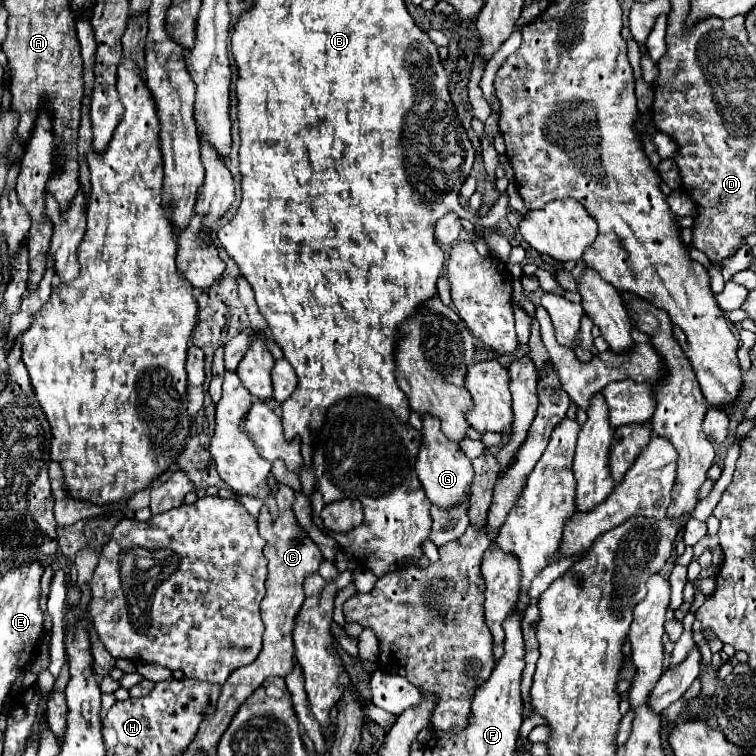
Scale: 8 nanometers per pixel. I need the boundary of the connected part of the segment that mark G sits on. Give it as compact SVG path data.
M421 415L423 419L423 429L421 429L421 445L419 445L419 453L417 453L417 463L415 463L415 471L419 475L419 481L429 497L431 503L439 505L439 507L451 507L455 503L461 503L465 499L465 493L471 487L473 481L473 467L471 461L467 459L467 455L461 451L459 443L447 439L441 431L441 423L437 417L433 415Z

